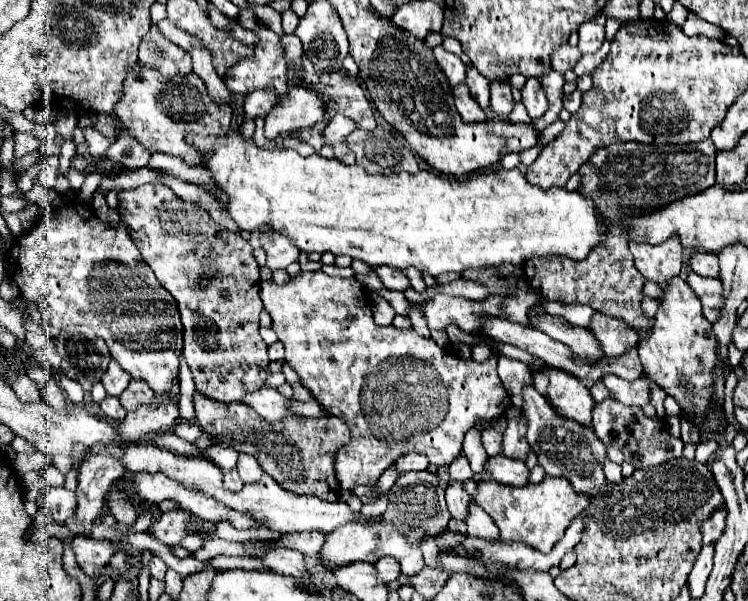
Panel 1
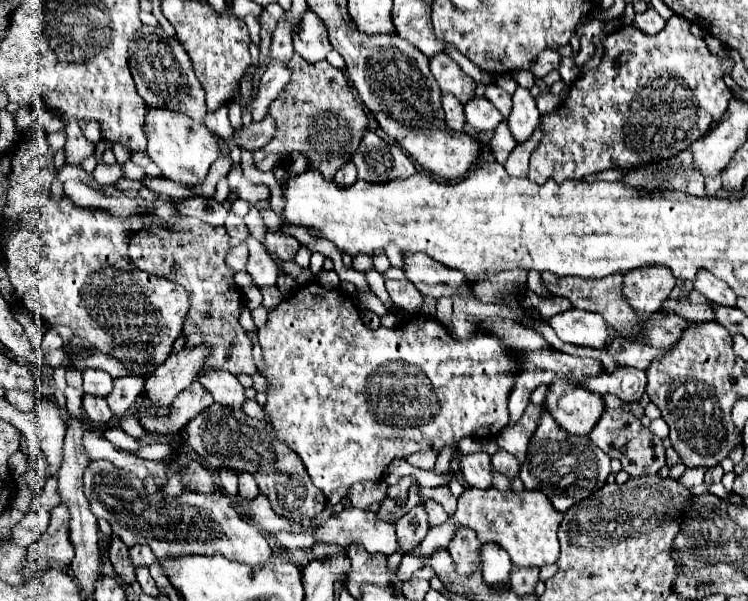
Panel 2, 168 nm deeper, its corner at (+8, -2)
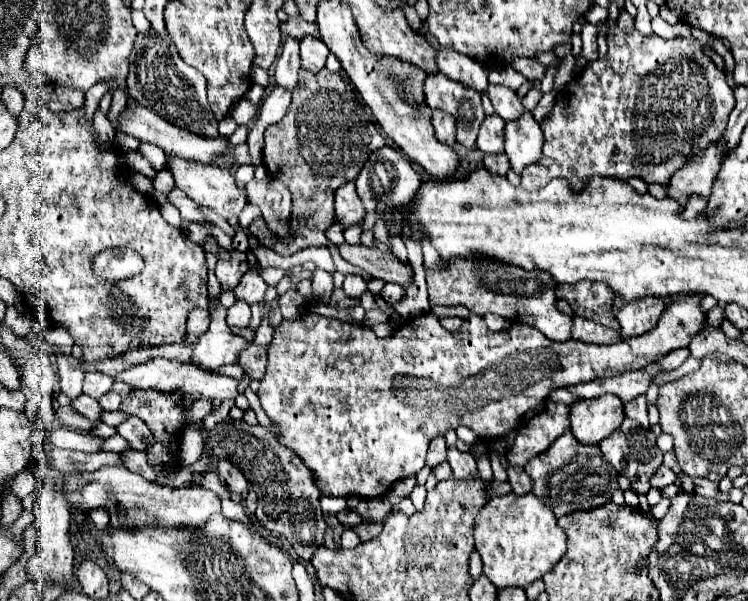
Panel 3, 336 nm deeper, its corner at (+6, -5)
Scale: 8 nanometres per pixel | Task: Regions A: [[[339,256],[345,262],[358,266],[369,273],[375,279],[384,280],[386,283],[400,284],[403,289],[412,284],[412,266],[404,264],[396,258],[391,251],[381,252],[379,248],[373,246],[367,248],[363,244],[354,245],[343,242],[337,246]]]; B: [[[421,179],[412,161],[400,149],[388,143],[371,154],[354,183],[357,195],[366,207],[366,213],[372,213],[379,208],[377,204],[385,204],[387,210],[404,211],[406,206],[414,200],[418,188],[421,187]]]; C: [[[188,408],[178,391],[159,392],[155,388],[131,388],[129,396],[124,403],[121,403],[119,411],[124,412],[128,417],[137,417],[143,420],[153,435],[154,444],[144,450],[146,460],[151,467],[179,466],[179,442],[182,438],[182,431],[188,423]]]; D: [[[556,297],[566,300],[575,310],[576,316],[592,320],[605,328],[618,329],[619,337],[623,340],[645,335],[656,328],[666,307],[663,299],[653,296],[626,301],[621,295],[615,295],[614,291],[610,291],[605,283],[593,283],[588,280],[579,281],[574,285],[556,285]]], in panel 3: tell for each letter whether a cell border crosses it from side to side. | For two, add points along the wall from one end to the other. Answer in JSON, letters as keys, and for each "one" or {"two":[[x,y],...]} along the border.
{"A":"one","B":"one","C":"one","D":{"two":[[615,295],[611,310],[613,317],[617,321],[618,328]]}}

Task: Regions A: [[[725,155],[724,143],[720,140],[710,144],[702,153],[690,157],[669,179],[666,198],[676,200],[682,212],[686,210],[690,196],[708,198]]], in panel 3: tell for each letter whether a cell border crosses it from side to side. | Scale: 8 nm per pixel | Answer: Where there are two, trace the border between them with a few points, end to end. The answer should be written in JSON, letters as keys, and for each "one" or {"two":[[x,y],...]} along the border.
{"A":"one"}

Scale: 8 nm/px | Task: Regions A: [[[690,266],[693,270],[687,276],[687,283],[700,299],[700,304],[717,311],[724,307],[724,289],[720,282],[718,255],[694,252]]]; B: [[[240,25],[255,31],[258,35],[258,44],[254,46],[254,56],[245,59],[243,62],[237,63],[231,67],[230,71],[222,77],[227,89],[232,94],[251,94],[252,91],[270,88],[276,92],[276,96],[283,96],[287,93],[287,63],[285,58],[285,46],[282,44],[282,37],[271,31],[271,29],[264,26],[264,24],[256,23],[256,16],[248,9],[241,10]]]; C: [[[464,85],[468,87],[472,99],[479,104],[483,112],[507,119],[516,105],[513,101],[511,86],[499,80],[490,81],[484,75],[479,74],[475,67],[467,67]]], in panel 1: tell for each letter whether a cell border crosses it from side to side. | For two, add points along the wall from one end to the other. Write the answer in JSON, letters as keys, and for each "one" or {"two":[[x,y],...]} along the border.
{"A":{"two":[[692,271],[701,276],[717,278],[719,280]]},"B":"one","C":{"two":[[491,82],[489,86],[489,112]]}}

